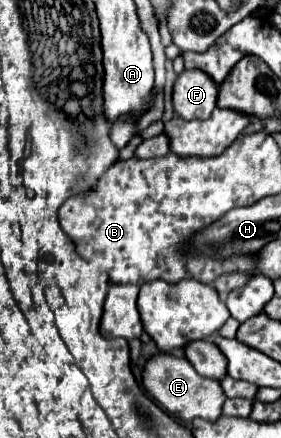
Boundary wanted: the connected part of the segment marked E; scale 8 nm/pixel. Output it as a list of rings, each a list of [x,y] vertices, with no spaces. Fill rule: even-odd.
[[[155,354],[149,358],[143,368],[143,387],[169,416],[181,422],[191,422],[193,418],[215,422],[221,416],[221,408],[227,398],[217,380],[197,374],[185,356],[175,354]]]

